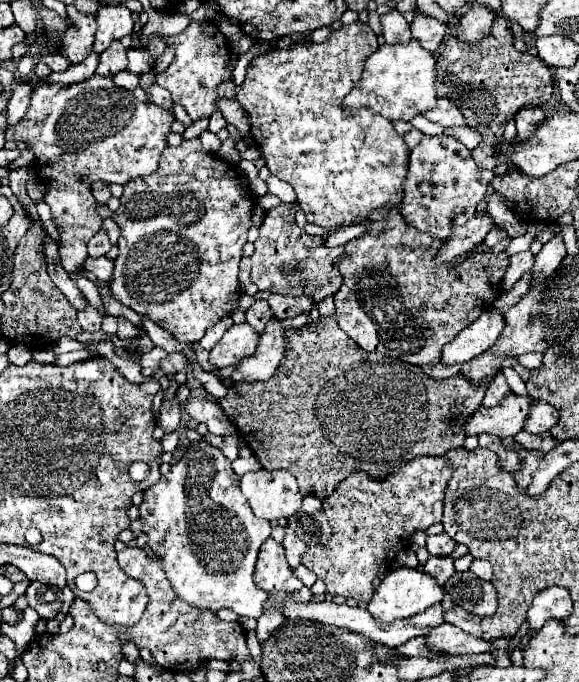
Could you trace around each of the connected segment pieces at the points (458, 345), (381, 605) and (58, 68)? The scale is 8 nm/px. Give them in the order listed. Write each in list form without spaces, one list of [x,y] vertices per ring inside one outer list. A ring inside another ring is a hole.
[[[486,310],[474,324],[464,328],[450,344],[442,348],[440,362],[444,366],[464,364],[476,356],[480,356],[486,348],[490,348],[504,328],[504,316],[498,312]]]
[[[396,568],[390,570],[384,580],[376,586],[372,600],[368,602],[368,612],[382,624],[392,624],[396,618],[410,618],[414,614],[424,612],[428,606],[434,606],[442,602],[444,590],[438,586],[438,582],[414,568]]]
[[[56,52],[56,54],[44,54],[40,60],[46,62],[46,64],[52,68],[52,72],[64,72],[64,70],[70,68],[68,58],[62,56],[62,54],[58,54],[58,52]]]

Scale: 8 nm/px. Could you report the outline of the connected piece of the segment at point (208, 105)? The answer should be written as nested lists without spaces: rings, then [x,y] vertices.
[[[196,22],[190,24],[184,32],[176,36],[158,36],[166,42],[166,46],[174,48],[174,60],[172,64],[156,76],[156,84],[166,88],[174,102],[180,104],[192,120],[198,118],[210,118],[214,110],[218,110],[218,86],[222,82],[232,80],[232,70],[228,66],[230,62],[230,44],[226,42],[226,36],[220,32],[214,22]]]

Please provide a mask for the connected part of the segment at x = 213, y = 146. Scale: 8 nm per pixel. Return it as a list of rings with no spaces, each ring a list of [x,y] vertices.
[[[205,130],[199,137],[202,148],[205,152],[216,153],[220,147],[221,141],[216,134]]]

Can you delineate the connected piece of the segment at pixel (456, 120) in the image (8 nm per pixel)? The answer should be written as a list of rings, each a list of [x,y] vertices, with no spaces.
[[[438,98],[436,108],[424,112],[424,116],[442,126],[466,126],[466,118],[458,106],[448,98]]]

